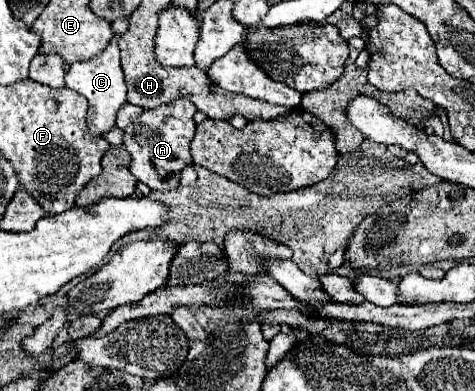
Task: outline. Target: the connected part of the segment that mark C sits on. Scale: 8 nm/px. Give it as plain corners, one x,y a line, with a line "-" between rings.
112,41
100,55
90,61
77,62
70,66
65,74
65,84
72,91
80,93
88,101
88,127
92,135
104,135
116,125
116,113
126,103
126,83
124,71
120,65
120,49
118,43

